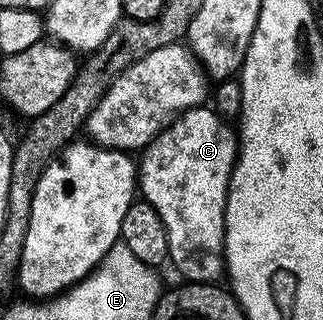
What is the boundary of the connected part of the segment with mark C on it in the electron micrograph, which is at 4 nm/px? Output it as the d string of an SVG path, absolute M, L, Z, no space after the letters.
M207 105L195 106L185 114L177 114L159 136L143 147L138 158L138 190L143 201L151 204L166 224L170 240L168 257L184 282L216 282L224 269L224 213L232 169L238 157L238 134L227 121Z

